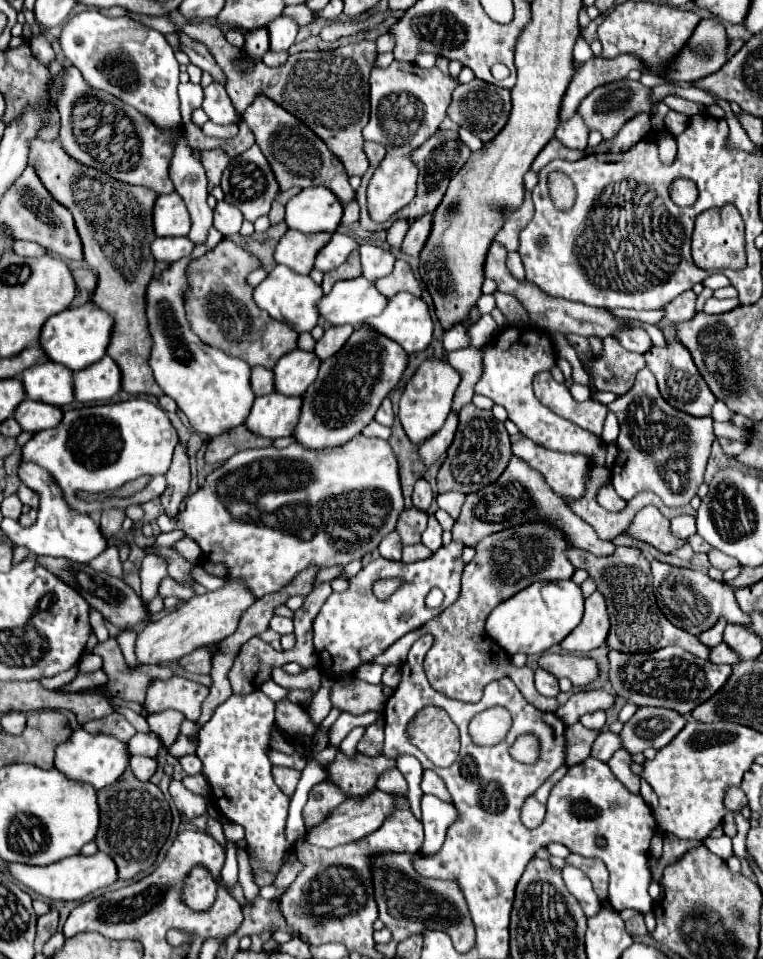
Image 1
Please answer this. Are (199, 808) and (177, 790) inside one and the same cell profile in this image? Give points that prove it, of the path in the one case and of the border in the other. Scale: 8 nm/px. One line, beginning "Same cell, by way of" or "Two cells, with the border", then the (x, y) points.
Same cell, by way of (188, 800)

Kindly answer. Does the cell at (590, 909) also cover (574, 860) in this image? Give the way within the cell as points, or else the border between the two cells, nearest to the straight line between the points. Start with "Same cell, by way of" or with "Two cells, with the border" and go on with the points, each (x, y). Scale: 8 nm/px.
Two cells, with the border (565, 865), (579, 868), (586, 874), (592, 881), (594, 892), (598, 895), (602, 904)

